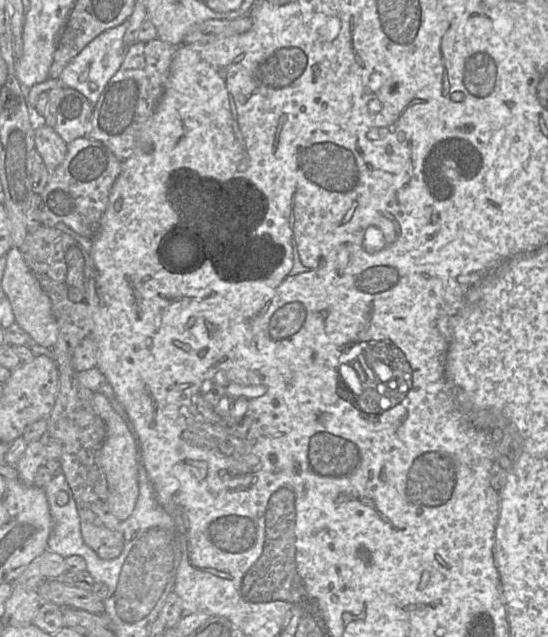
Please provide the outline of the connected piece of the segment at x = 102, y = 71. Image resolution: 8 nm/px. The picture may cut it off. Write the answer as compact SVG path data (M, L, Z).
M126 20L94 38L64 68L58 78L62 84L76 87L90 81L96 85L94 91L101 92L123 62L123 38L128 26Z

